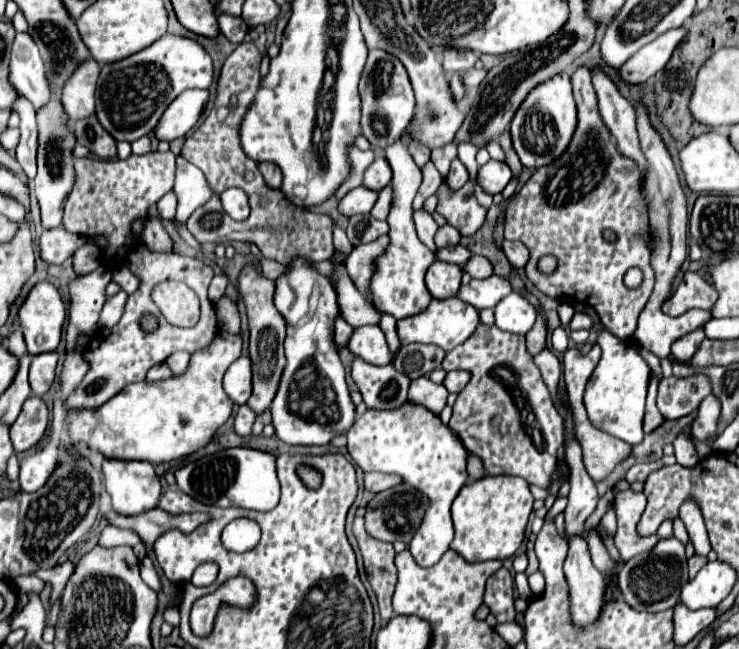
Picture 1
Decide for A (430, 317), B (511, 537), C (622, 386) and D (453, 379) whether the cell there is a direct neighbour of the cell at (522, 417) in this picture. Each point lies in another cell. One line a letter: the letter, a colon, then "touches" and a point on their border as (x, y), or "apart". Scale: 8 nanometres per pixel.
A: touches (465, 340)
B: touches (509, 475)
C: apart
D: touches (465, 371)

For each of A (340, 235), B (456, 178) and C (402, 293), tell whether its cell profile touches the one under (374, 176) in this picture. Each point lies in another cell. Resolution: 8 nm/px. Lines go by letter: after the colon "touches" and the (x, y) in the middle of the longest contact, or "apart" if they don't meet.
A: apart
B: apart
C: touches (388, 166)

